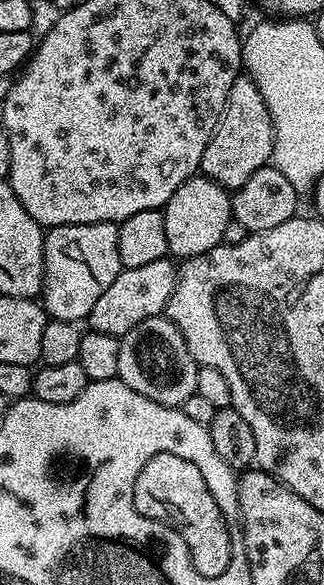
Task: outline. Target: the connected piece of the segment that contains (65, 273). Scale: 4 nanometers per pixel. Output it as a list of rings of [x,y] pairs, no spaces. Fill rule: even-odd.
[[[111,221],[89,225],[57,225],[44,235],[44,288],[42,304],[54,321],[83,322],[94,303],[121,271],[118,228]]]

